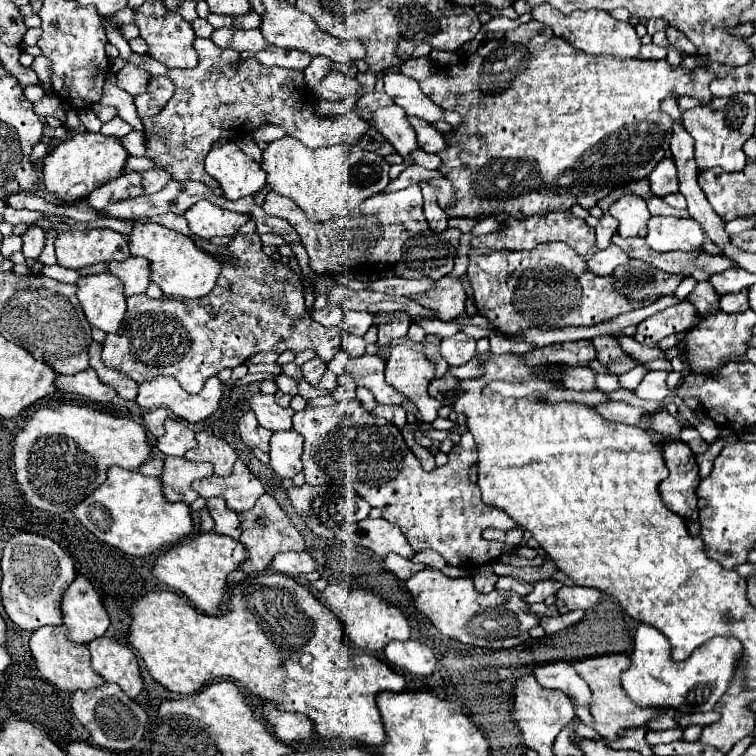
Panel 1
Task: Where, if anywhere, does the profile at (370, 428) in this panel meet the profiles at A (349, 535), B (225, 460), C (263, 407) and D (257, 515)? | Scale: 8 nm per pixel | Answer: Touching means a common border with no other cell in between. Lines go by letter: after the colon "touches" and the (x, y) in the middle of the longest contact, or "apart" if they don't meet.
A: touches (402, 531)
B: apart
C: touches (291, 419)
D: apart

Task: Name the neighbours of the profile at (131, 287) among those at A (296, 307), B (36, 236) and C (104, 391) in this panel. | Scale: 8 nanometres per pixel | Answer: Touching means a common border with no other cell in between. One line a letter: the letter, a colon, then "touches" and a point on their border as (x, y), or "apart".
A: touches (135, 294)
B: apart
C: apart

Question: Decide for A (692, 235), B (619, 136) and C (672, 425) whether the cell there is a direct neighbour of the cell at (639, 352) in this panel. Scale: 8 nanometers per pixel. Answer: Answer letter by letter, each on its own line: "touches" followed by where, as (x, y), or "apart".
A: apart
B: apart
C: apart

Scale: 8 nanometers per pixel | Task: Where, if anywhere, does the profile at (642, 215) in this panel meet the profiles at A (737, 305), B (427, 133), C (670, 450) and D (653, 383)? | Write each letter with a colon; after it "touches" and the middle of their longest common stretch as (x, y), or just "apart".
A: apart
B: apart
C: apart
D: apart

